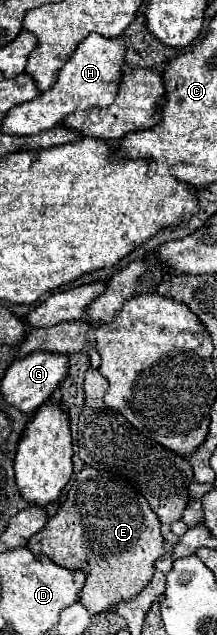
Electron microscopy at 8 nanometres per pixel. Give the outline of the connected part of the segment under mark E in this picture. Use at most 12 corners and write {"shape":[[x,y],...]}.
{"shape":[[85,466],[27,548],[87,574],[91,614],[137,596],[165,554],[129,482]]}

